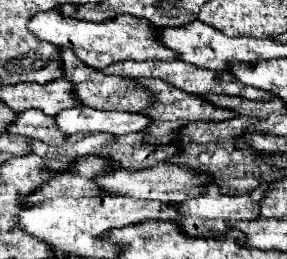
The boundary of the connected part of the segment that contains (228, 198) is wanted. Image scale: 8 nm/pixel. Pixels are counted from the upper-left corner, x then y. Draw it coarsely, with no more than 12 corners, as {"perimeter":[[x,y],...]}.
{"perimeter":[[210,183],[206,193],[176,209],[182,215],[228,223],[260,217],[260,201],[270,183],[252,193],[222,193]]}

